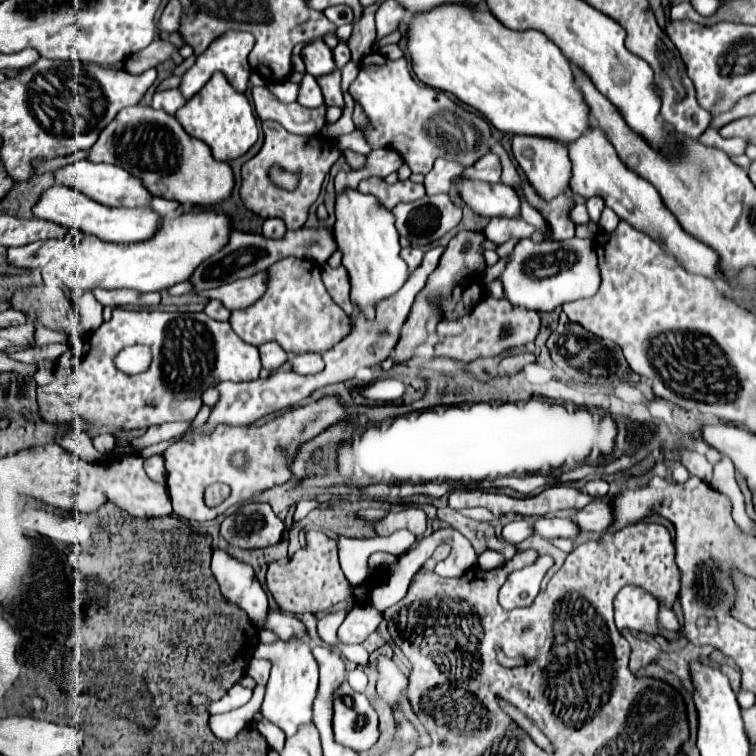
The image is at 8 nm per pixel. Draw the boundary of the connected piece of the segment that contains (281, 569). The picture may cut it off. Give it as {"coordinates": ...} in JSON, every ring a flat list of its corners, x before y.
{"coordinates":[[307,531,307,547,297,551,289,563,271,563,267,569,267,589,273,593,275,603,279,605,279,611,283,613,319,613,329,611,339,603,345,603,349,595,353,593,357,601,367,601,367,593,373,585,381,581,381,575,375,573,367,585,351,587,347,577,341,571,339,559,337,559,337,545,325,537,323,533,309,533]]}

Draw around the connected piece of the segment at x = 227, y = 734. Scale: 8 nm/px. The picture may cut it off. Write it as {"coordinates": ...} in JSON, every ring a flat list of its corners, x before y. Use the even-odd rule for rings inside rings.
{"coordinates":[[251,701,245,703,239,709,233,709,233,711,221,713,221,715,211,715,209,725,211,725,213,735,219,737,221,741,235,739,239,735,239,731,249,725,247,723,247,713,251,713]]}

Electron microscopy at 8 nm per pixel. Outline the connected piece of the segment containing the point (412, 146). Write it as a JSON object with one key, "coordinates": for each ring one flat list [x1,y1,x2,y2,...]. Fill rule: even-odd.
{"coordinates":[[369,53,365,65,359,67,357,79,351,83,349,93,361,103,371,125,365,131,367,141,377,147,393,147,409,163,413,173,427,175,437,157,461,161,465,167,473,165,479,157,489,153,491,131,483,117,457,105,447,93,415,83,407,57,391,61,381,53],[437,123,447,123,437,125]]}

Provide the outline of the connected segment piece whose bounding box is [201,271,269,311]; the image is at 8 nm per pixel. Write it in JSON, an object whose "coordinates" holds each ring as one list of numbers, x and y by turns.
{"coordinates":[[261,271,247,279,237,279,233,283,203,291,201,295,209,299,219,299,229,311,235,311,259,301,259,297,263,297,263,293,267,291,267,281,269,281,269,271]]}

